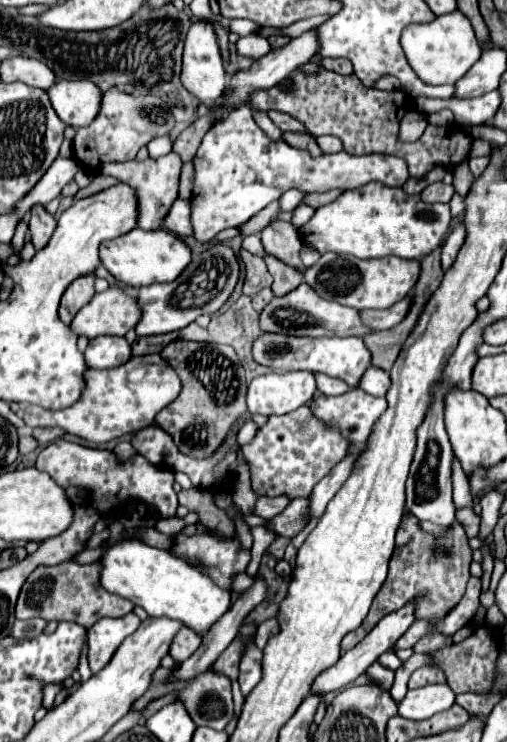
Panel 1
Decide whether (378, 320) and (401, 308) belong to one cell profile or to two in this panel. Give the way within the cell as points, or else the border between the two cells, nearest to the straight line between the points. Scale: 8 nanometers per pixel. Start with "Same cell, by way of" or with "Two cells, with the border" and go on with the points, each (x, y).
Same cell, by way of (391, 316)

